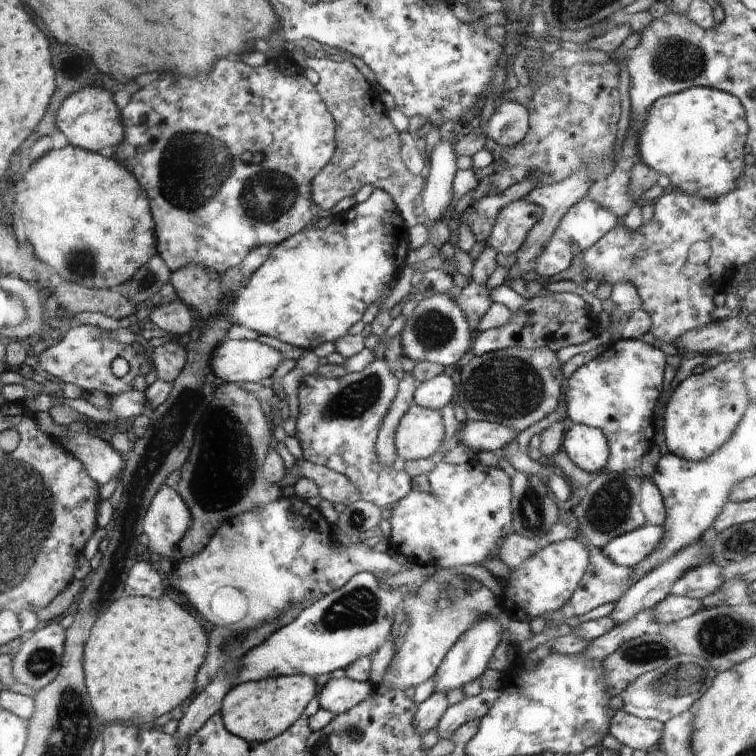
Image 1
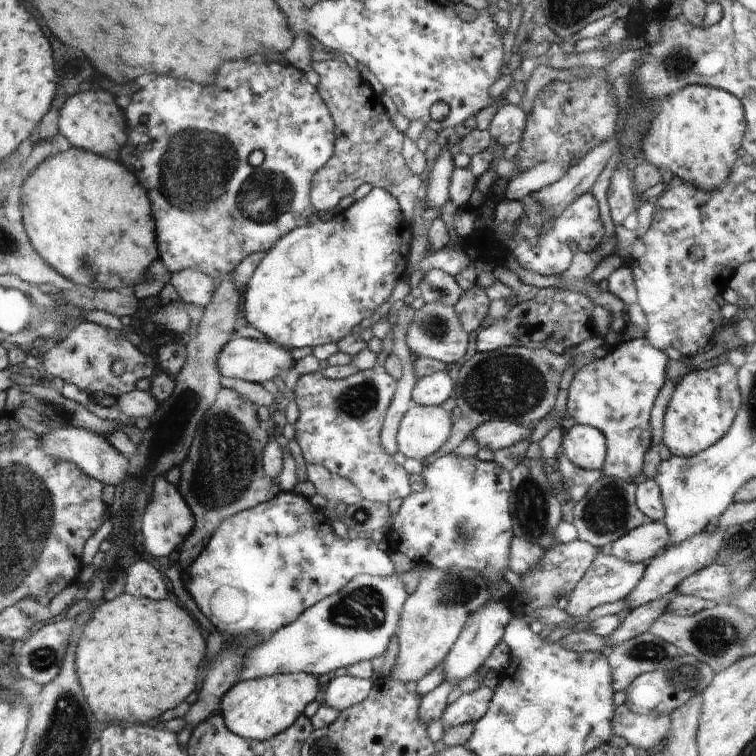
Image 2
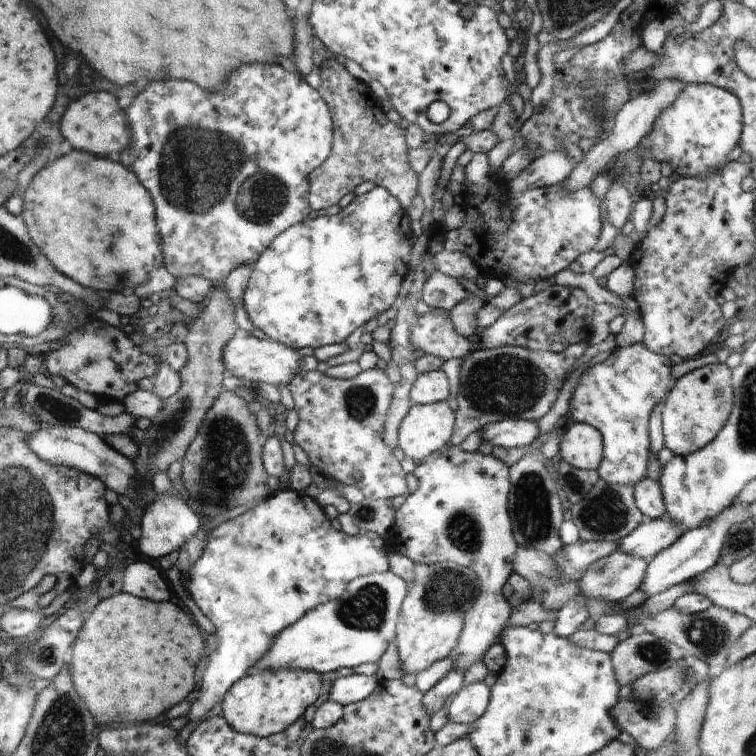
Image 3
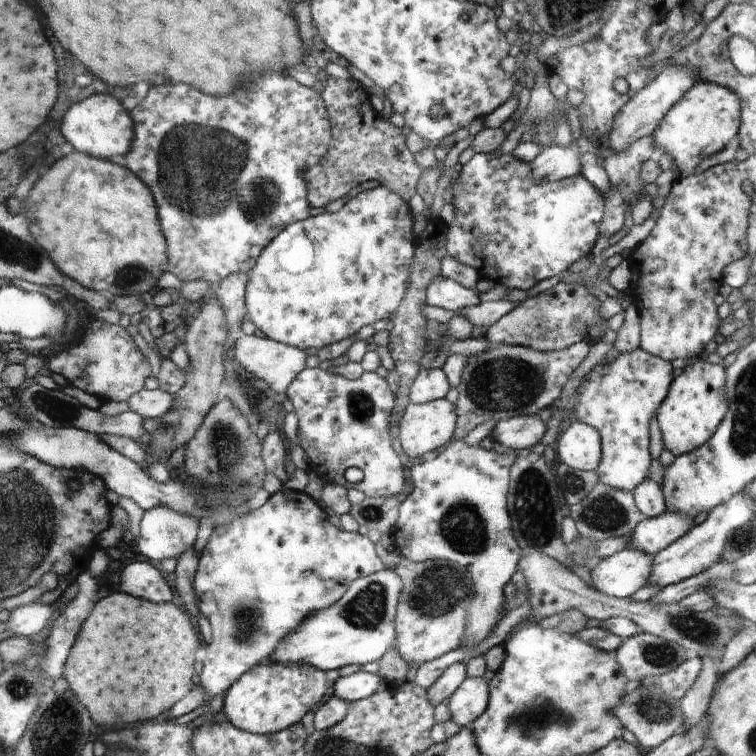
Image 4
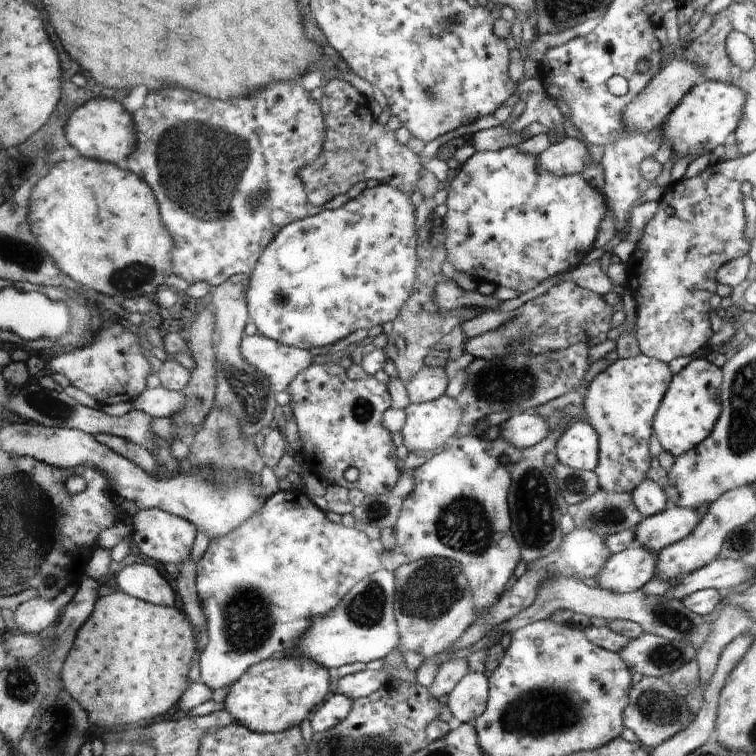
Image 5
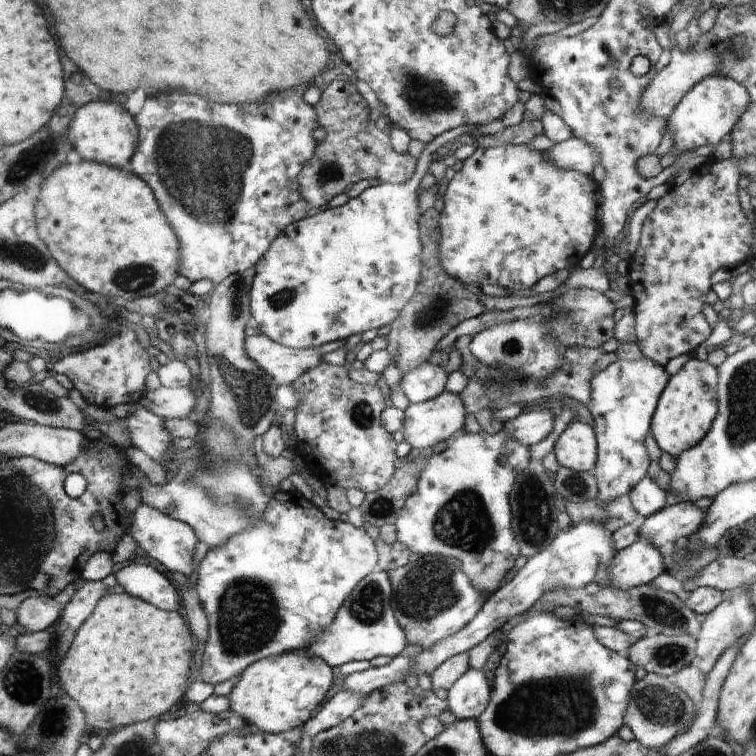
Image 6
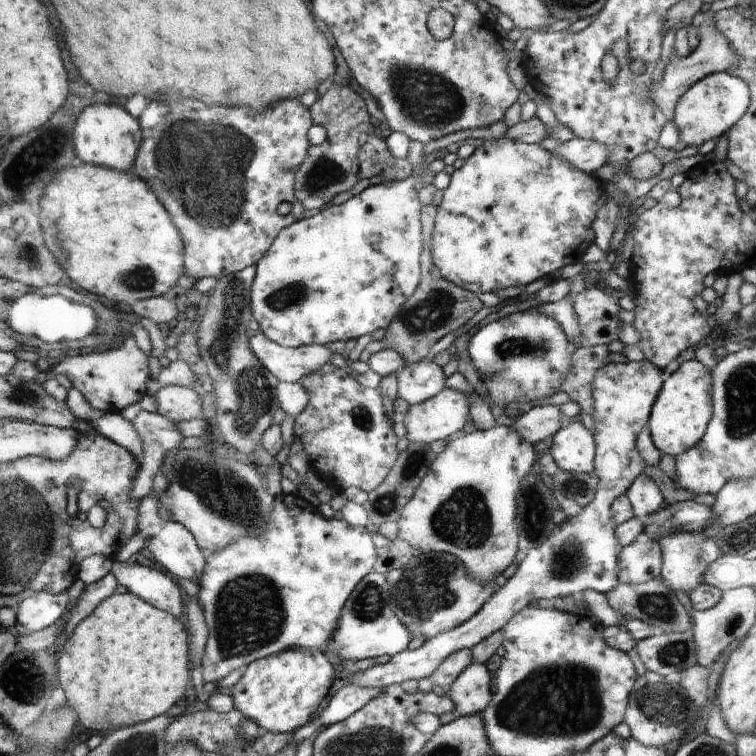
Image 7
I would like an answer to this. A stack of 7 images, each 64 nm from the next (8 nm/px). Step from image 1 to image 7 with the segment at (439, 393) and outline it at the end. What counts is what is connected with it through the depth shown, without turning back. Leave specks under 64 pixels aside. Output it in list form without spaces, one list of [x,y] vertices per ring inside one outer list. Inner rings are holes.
[[[434,361],[405,364],[398,371],[397,396],[415,405],[434,398],[445,387],[446,377]]]

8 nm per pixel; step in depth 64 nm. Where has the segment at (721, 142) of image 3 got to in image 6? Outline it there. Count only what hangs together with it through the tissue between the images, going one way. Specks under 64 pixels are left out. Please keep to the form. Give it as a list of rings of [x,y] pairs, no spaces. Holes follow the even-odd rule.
[[[718,75],[703,78],[682,97],[667,120],[667,131],[674,134],[676,152],[690,152],[699,146],[714,146],[722,142],[722,138],[732,132],[734,124],[746,112],[749,102],[748,91],[736,80]]]

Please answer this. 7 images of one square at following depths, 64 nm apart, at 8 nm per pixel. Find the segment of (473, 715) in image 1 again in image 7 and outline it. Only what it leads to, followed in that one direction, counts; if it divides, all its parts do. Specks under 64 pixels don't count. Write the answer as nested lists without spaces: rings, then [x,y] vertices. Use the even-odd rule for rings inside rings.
[[[471,662],[445,692],[448,698],[452,700],[452,704],[454,704],[454,714],[457,717],[461,717],[482,713],[492,700],[493,693],[490,686],[492,686],[492,676],[490,676],[488,668],[484,664],[474,664],[474,662]]]

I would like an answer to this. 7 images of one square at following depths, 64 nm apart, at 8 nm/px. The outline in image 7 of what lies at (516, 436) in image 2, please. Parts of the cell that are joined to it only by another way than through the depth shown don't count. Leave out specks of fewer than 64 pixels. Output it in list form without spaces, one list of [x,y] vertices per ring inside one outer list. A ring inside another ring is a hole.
[[[558,405],[535,406],[531,410],[523,410],[516,418],[508,422],[526,442],[530,442],[533,445],[537,442],[542,442],[542,440],[547,440],[549,437],[553,437],[565,423]]]

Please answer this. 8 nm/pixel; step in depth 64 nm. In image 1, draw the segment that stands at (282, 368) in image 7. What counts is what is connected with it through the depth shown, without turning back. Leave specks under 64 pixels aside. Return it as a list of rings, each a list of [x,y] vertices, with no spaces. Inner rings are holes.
[[[225,339],[211,360],[212,372],[229,383],[258,382],[272,377],[284,356],[282,352],[256,339]]]

